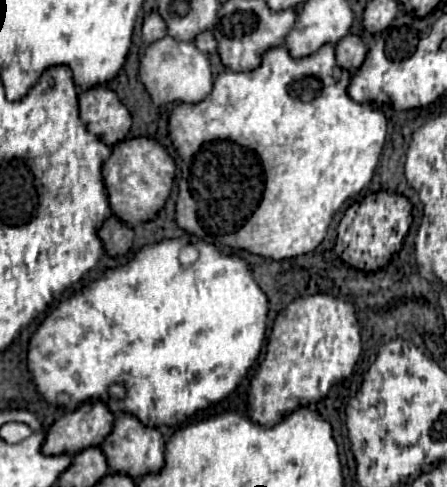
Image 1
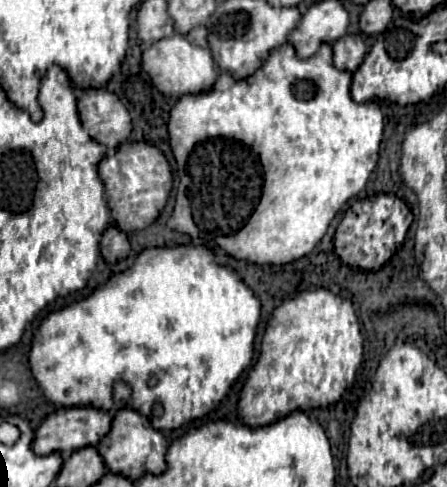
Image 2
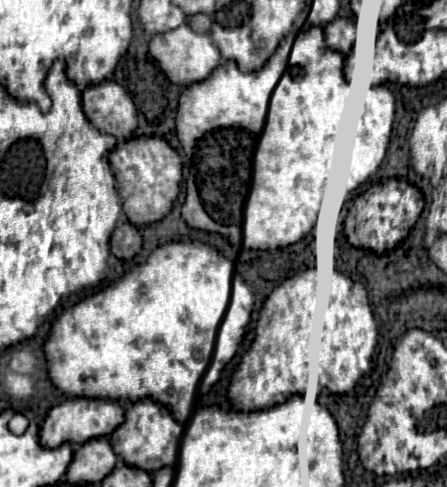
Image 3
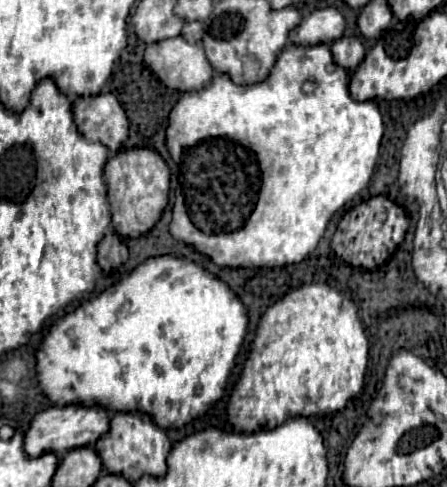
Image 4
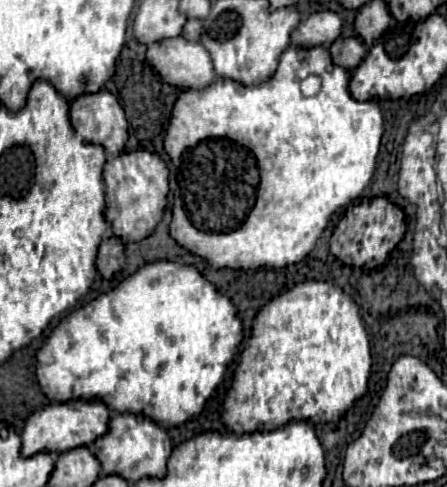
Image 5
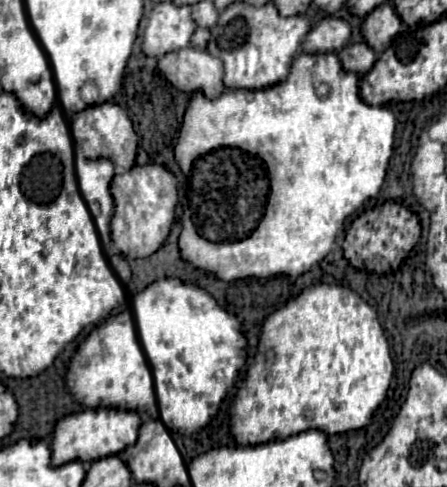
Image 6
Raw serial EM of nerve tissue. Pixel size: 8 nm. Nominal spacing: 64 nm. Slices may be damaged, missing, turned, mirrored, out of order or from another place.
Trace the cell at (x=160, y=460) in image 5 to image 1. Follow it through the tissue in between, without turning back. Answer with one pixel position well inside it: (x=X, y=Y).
(x=132, y=449)

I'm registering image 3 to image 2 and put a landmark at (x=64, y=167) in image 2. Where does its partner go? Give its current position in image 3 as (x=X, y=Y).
(x=72, y=159)

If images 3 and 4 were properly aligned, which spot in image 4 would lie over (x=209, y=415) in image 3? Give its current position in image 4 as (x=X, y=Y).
(x=216, y=433)

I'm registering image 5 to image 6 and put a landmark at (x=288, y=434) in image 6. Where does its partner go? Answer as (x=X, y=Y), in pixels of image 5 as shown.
(x=274, y=425)

